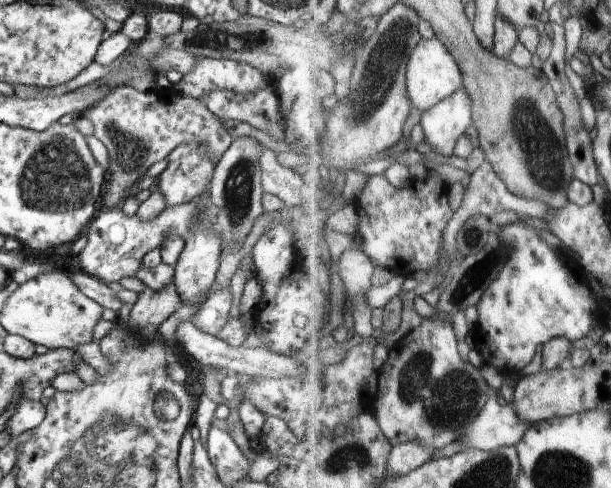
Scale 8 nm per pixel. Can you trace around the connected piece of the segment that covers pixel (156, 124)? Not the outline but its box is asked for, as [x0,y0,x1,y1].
[80,86,233,208]

